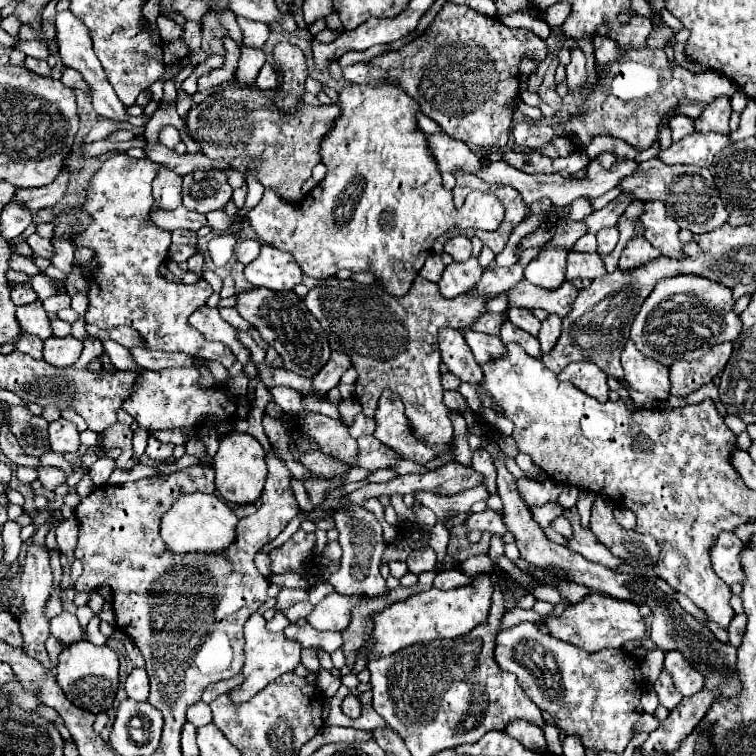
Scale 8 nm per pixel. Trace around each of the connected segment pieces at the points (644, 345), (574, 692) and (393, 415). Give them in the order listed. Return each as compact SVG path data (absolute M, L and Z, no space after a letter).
M675 275L661 279L645 299L633 321L631 341L645 357L671 367L675 361L701 359L713 345L735 341L739 329L739 315L733 311L729 287L701 275Z
M519 623L497 635L495 661L517 675L525 695L555 719L567 735L577 735L585 749L623 755L639 721L643 677L639 661L623 649L587 653L543 631L537 623Z
M385 389L377 409L377 431L373 433L383 445L391 447L399 457L415 463L427 463L435 459L435 453L417 441L409 429L409 421L403 413L403 401L391 389Z

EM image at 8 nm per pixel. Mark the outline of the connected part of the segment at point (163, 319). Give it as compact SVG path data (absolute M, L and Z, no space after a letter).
M115 153L89 181L87 199L81 211L89 215L91 223L73 239L75 247L89 247L97 261L97 267L85 275L89 285L85 321L99 329L129 325L141 335L145 347L151 351L183 351L193 357L217 361L229 369L235 363L231 349L227 349L227 345L205 341L197 329L187 325L187 317L203 307L209 295L213 295L211 285L205 279L195 285L175 283L159 273L159 267L169 255L171 231L159 229L149 219L153 207L151 183L157 171L159 165L153 161Z

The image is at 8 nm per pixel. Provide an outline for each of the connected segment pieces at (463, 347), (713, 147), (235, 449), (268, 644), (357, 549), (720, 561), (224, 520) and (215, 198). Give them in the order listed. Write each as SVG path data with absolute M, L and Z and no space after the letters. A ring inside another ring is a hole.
M439 329L439 351L447 369L461 381L467 381L471 385L483 381L483 371L479 363L473 359L473 353L459 329Z
M691 133L681 141L673 143L667 151L659 151L659 159L667 165L689 163L697 167L709 167L713 163L713 155L729 147L733 141L723 133Z
M233 431L225 435L219 441L219 451L215 455L215 489L225 501L231 501L235 505L245 505L245 503L255 503L261 497L263 491L263 481L267 475L267 467L263 465L263 447L261 443L249 435L249 433L239 433ZM223 473L223 475L217 475Z
M253 613L245 623L245 665L241 669L243 683L229 691L229 699L235 705L241 705L263 691L267 683L277 679L283 673L297 669L301 663L301 645L297 641L287 641L283 633L271 633L265 627L265 619L259 613Z
M341 503L339 509L331 515L337 531L339 531L339 545L343 547L341 557L341 569L329 577L329 583L335 587L337 593L343 595L383 595L387 593L387 585L379 573L379 567L383 565L383 527L379 519L369 513L363 505L353 503Z
M721 533L711 547L711 563L715 573L727 583L739 583L745 579L745 571L741 565L741 551L743 543L737 539L735 533Z
M193 493L193 495L181 495L173 507L163 515L161 525L161 537L169 551L173 553L213 553L223 555L229 551L231 543L235 541L235 529L237 529L237 515L215 495L205 493Z
M195 171L183 177L183 205L197 213L223 209L231 199L231 185L221 171Z

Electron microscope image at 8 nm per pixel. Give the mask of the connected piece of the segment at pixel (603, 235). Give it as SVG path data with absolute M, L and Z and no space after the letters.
M605 227L605 229L601 229L601 231L597 233L599 253L601 253L601 255L609 255L609 253L615 249L617 241L619 241L619 231L617 231L617 227Z

